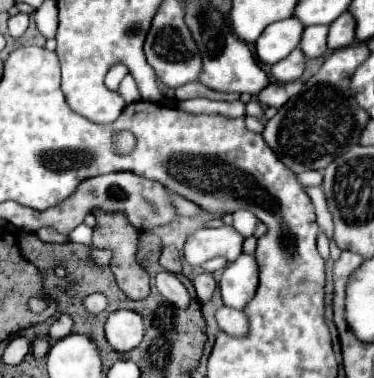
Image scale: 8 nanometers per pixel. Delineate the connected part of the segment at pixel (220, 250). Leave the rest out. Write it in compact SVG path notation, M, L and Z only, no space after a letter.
M230 225L218 229L198 229L184 245L184 259L192 267L200 267L212 257L226 257L230 263L242 253L244 237Z

